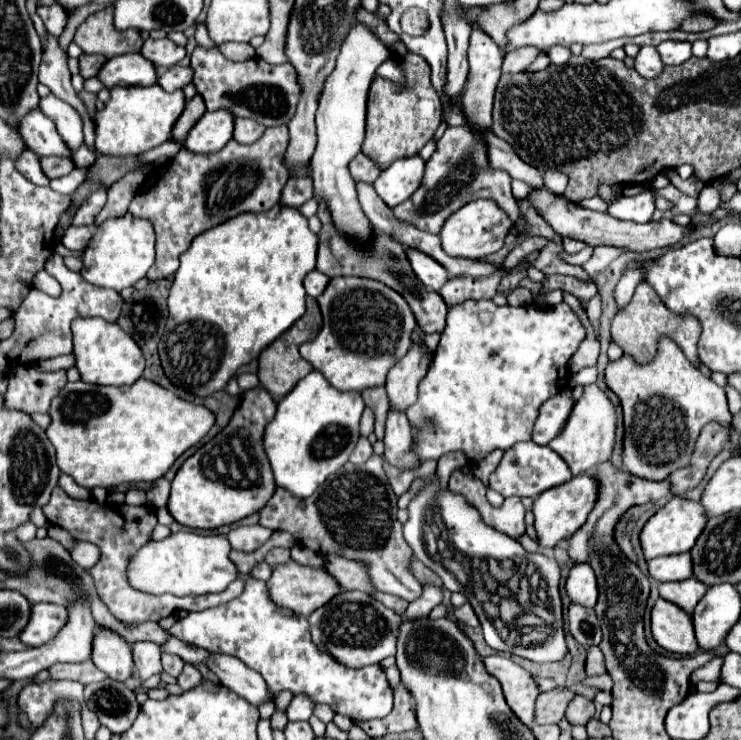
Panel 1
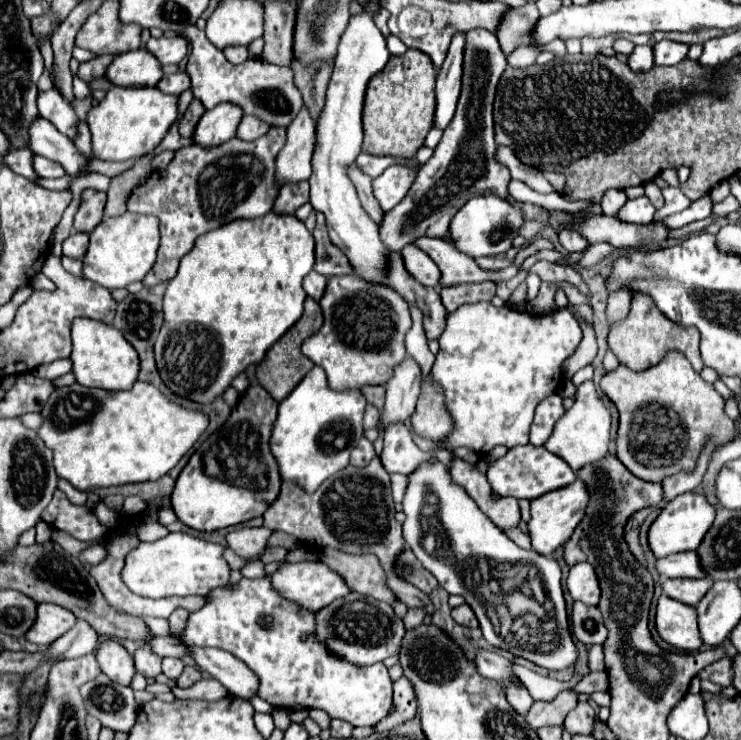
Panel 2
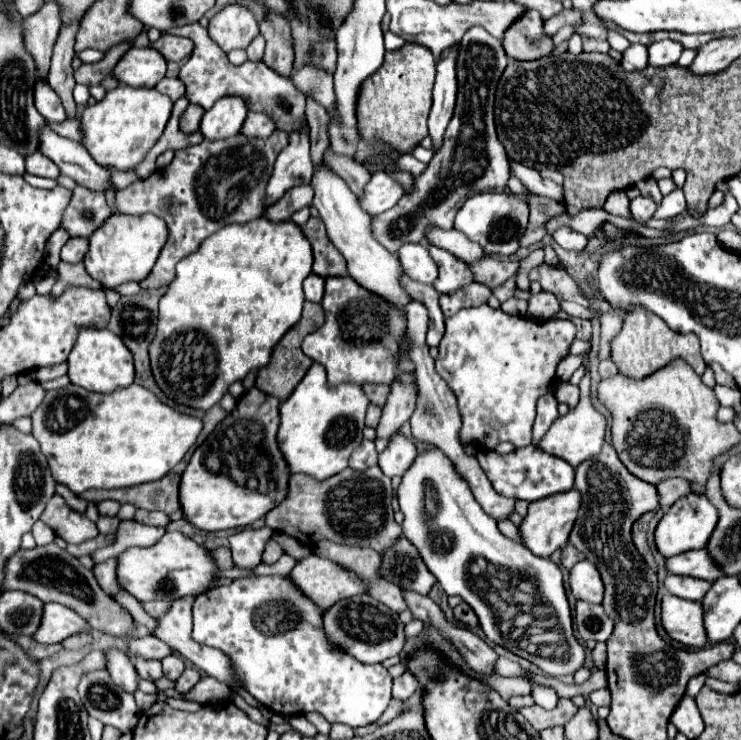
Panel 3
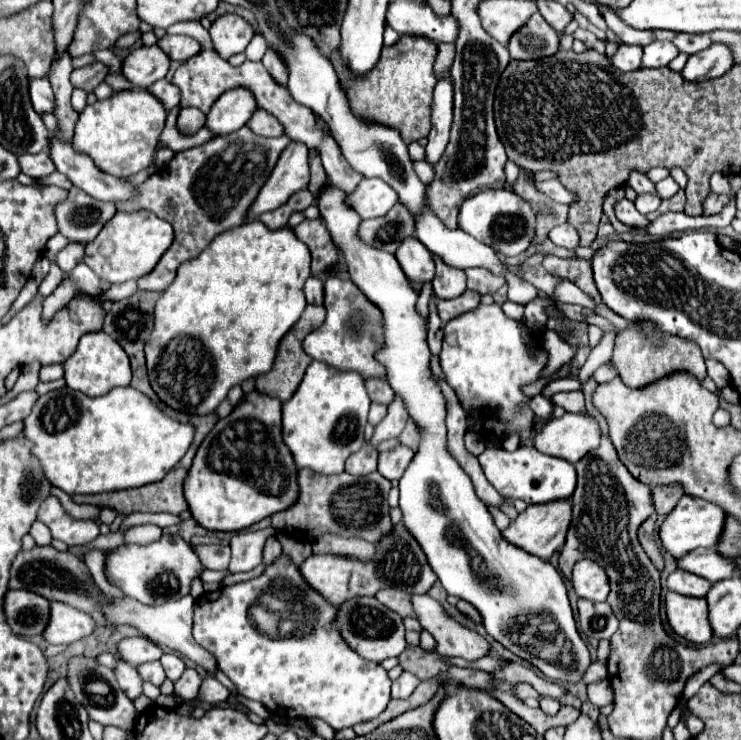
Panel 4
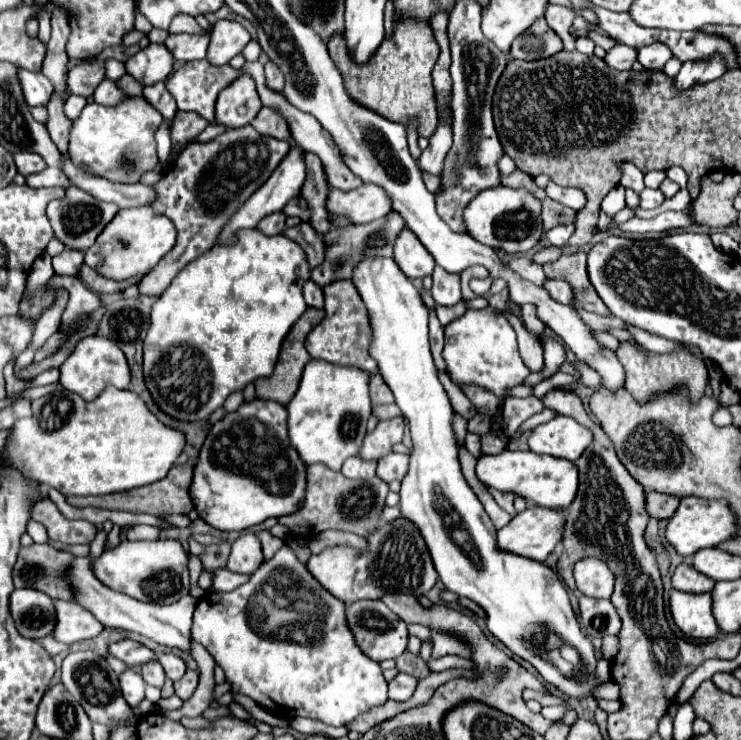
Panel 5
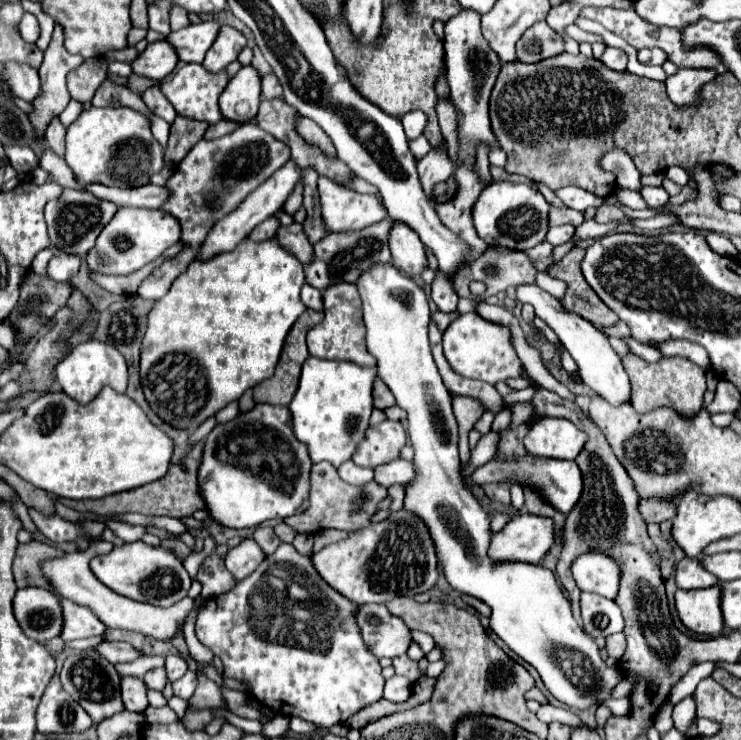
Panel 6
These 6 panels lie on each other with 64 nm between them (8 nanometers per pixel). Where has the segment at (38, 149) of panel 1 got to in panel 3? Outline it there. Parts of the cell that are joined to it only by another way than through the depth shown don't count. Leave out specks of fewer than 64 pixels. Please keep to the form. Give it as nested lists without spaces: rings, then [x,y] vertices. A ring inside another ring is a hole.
[[[48,124],[40,130],[40,152],[48,156],[64,176],[70,176],[84,188],[106,192],[108,186],[112,186],[110,174],[88,156],[82,144],[56,134]]]

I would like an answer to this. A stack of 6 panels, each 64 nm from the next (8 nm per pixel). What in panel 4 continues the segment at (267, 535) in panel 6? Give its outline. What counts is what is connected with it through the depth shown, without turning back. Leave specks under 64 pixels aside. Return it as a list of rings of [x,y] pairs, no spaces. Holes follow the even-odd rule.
[[[270,536],[270,538],[266,540],[266,546],[264,546],[264,564],[272,564],[280,554],[282,554],[280,542],[278,542],[274,536]]]

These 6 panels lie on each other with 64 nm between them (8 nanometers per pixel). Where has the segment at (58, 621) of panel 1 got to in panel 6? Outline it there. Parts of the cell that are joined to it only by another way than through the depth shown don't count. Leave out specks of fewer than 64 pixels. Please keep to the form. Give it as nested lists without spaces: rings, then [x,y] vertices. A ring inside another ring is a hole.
[[[62,600],[62,616],[64,616],[64,628],[60,632],[60,638],[64,642],[76,640],[76,638],[92,638],[102,636],[106,632],[106,626],[92,616],[92,612],[84,606],[74,604],[72,600]]]

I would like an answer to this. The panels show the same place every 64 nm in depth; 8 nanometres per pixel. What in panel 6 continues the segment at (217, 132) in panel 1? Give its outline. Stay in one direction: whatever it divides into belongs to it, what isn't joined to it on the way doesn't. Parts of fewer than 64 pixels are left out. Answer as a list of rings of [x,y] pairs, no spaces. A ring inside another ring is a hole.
[[[242,66],[242,70],[228,82],[220,94],[220,112],[224,120],[244,124],[252,120],[262,102],[260,98],[260,74],[254,66]]]

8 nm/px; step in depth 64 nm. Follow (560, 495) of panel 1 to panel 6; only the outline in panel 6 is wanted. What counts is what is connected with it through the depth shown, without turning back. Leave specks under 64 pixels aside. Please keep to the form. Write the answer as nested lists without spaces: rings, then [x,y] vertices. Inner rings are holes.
[[[522,512],[492,536],[488,554],[496,562],[520,560],[540,564],[556,540],[556,526],[548,516],[532,516]]]

